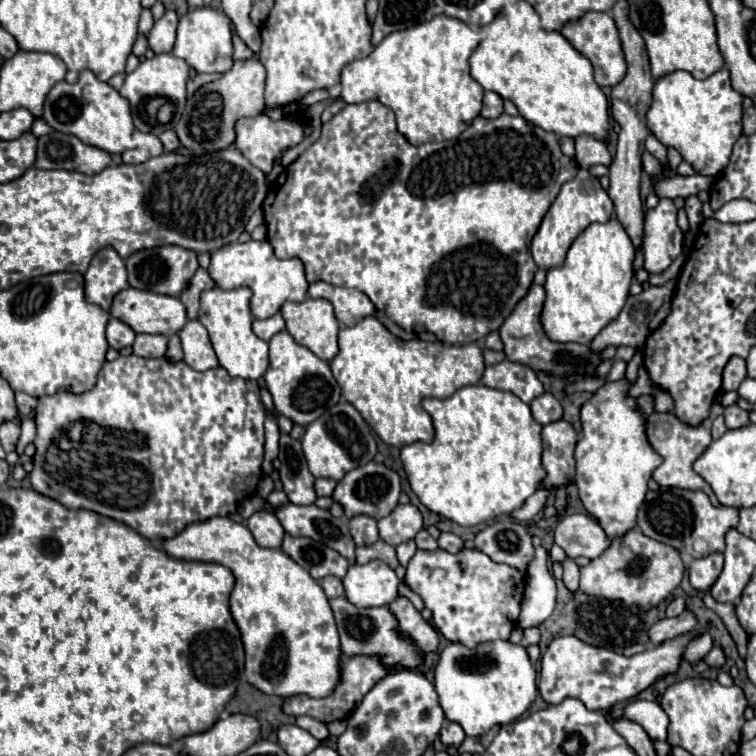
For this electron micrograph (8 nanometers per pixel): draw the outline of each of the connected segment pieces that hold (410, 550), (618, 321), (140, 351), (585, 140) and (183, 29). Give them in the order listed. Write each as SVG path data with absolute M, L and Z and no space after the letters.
M406 541L406 543L400 543L396 547L396 553L398 553L398 561L402 567L408 565L408 561L412 559L412 555L416 553L416 543L414 541Z
M670 279L660 287L646 287L640 295L630 295L620 315L592 341L592 349L606 349L610 345L628 345L640 349L648 337L650 319L656 315L664 301L670 301L674 285L676 281Z
M136 335L136 341L132 345L134 353L140 357L164 357L168 347L168 337L164 335Z
M578 137L576 141L576 161L582 169L588 169L590 165L610 165L612 155L608 153L606 145L602 141L592 141L592 137Z
M214 7L190 9L184 17L180 17L178 39L172 53L184 59L198 73L226 73L232 67L232 37L234 33L230 27L230 19L222 11Z

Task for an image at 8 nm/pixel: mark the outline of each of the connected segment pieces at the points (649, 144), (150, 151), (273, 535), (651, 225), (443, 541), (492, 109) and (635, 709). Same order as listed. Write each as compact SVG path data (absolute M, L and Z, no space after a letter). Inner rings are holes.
M650 135L650 137L646 139L646 151L652 153L654 157L658 157L660 161L666 161L666 147L664 147L654 135Z
M136 131L132 137L134 137L136 147L122 153L122 161L124 163L134 163L134 165L136 163L144 163L150 157L158 157L158 155L164 153L164 147L162 147L162 143L160 143L160 139L156 135Z
M258 511L254 513L248 521L246 521L248 529L252 531L256 543L260 547L268 547L268 549L278 549L282 545L282 539L286 535L282 523L278 521L278 517L270 511Z
M660 199L658 207L650 209L644 219L644 269L662 273L682 251L682 231L676 225L676 207L672 201Z
M440 533L438 545L440 545L442 549L450 551L450 553L458 553L464 543L462 543L462 539L460 539L458 535L454 535L454 533Z
M486 91L484 93L484 107L482 107L482 117L486 119L492 119L492 117L498 117L502 115L504 107L502 107L502 97L498 93L492 93L492 91Z
M632 701L624 707L622 717L638 723L652 741L666 741L668 737L668 715L656 701Z

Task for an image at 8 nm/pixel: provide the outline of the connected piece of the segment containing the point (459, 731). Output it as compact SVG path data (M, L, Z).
M446 721L440 729L440 739L444 745L454 745L454 747L460 747L460 743L464 741L464 729L458 725L458 723L452 723L452 721Z

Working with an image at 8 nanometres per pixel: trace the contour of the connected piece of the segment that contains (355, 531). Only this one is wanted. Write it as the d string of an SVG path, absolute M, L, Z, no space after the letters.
M358 515L350 519L350 533L356 545L372 545L378 539L376 519L368 515Z

